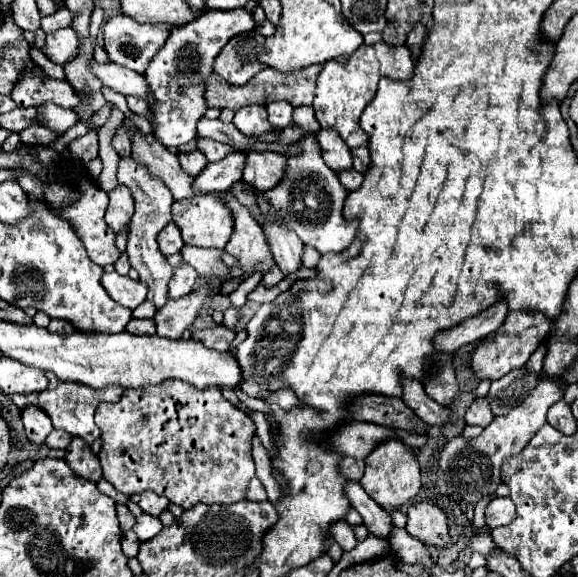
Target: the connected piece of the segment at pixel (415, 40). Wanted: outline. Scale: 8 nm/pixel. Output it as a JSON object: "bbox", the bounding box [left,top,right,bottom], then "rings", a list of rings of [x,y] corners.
{"bbox":[407,25,427,57],"rings":[[[417,25],[417,27],[409,33],[409,37],[407,37],[407,47],[413,51],[413,57],[419,55],[421,43],[423,43],[425,35],[427,35],[427,27],[425,27],[425,25]]]}

